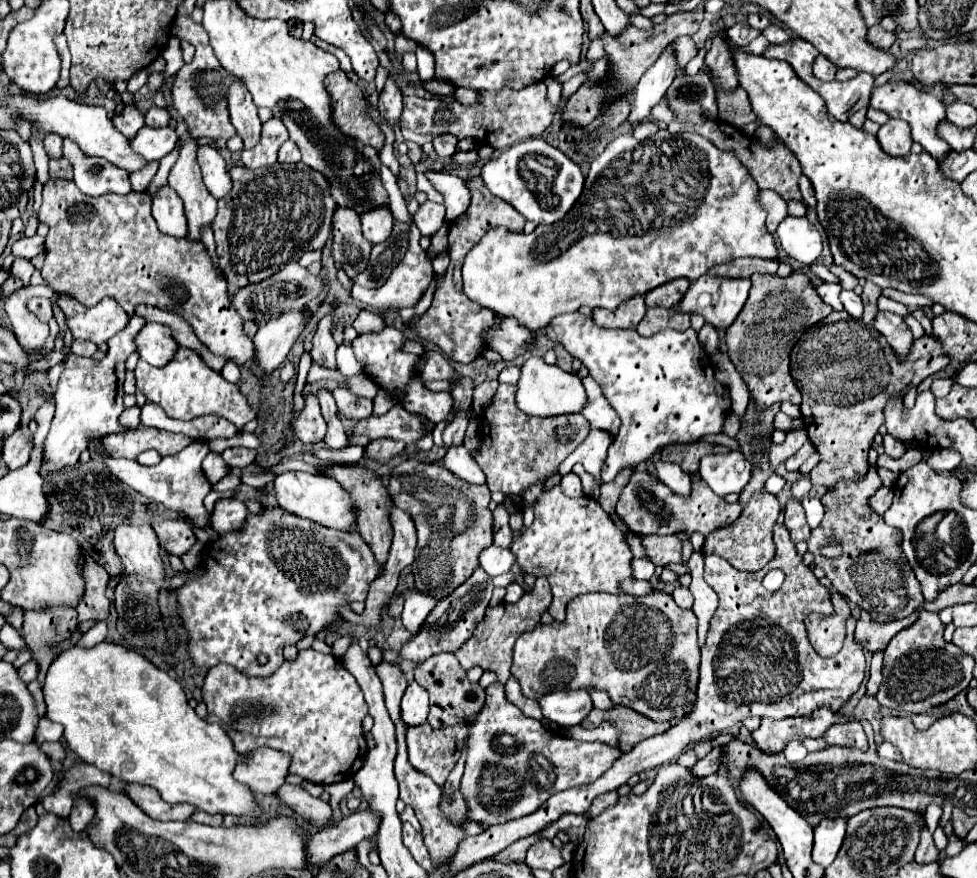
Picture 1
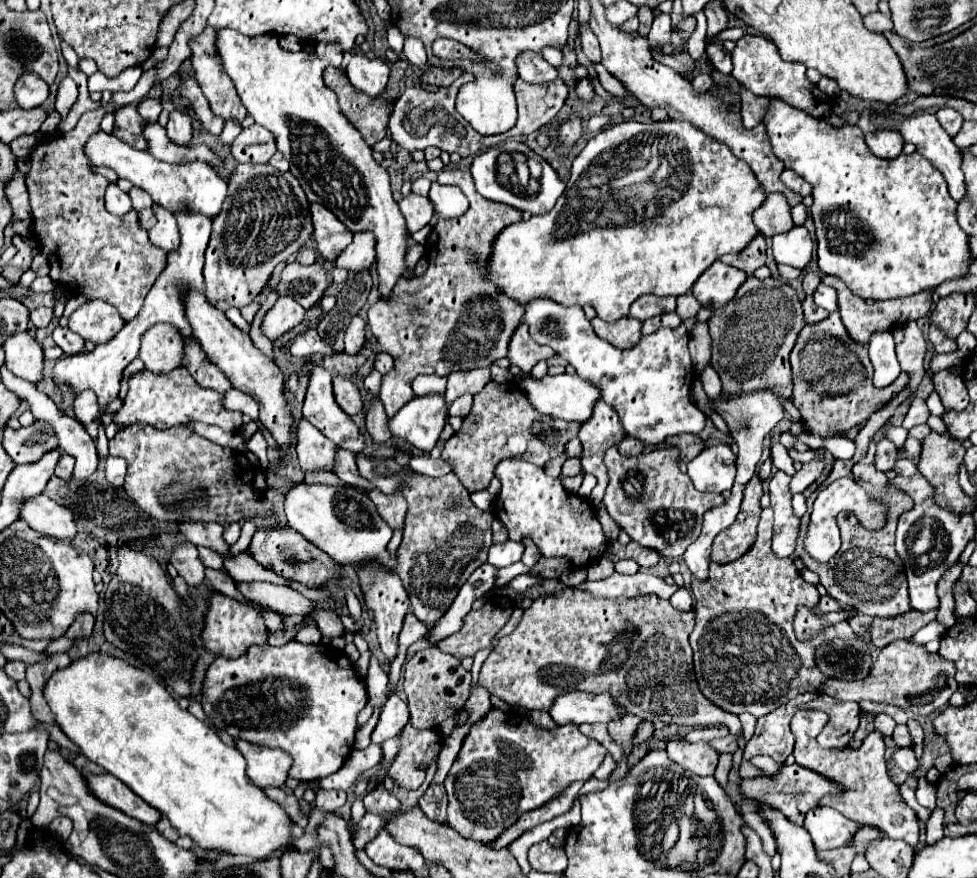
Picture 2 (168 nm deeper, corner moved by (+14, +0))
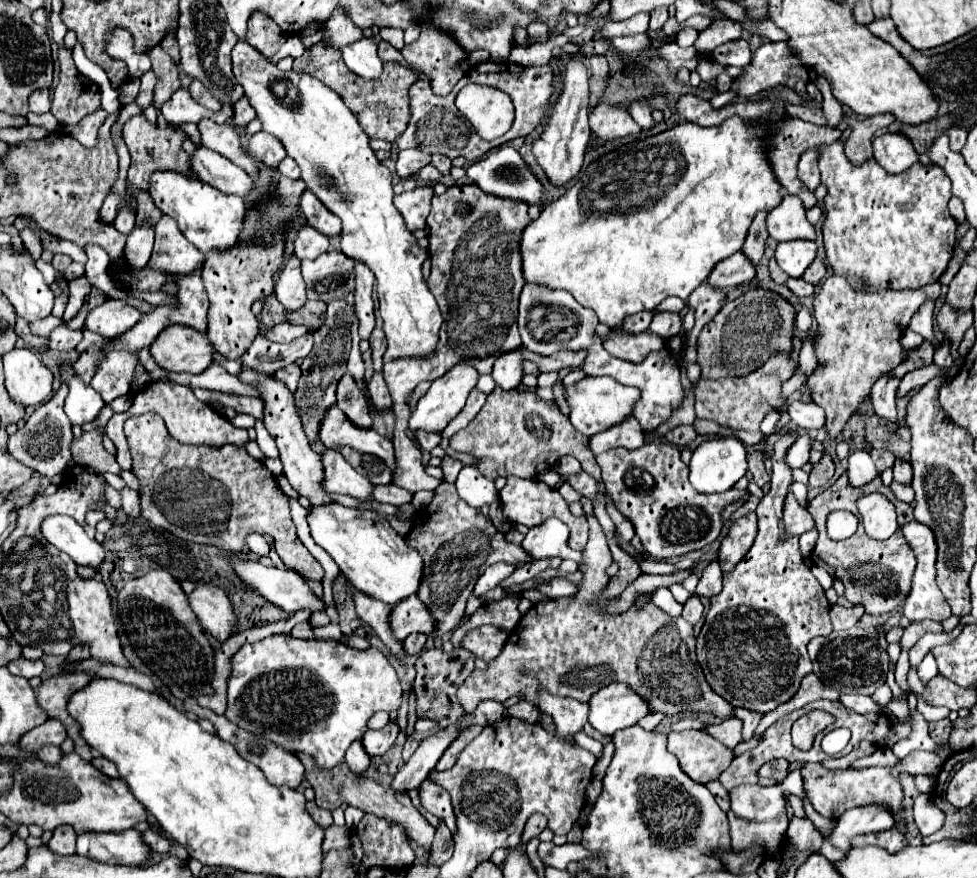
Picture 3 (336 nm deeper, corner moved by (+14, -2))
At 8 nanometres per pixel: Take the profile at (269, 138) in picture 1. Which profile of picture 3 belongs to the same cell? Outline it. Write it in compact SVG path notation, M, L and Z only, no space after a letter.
M258 132L250 138L250 146L248 146L248 154L256 160L266 164L268 168L276 168L284 158L286 158L286 150L282 148L282 144L266 134L266 132Z

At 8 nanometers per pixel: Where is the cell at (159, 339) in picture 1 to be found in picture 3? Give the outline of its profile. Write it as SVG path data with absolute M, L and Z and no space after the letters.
M170 324L166 326L158 338L150 346L152 358L156 364L168 372L188 372L188 374L198 374L204 372L212 364L212 354L216 352L212 342L208 340L206 332L198 332L196 328L182 326L182 324Z

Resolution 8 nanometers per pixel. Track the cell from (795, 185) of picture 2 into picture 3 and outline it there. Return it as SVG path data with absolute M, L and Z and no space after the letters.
M812 148L808 152L804 152L800 156L800 162L798 162L798 178L802 182L806 182L806 186L810 190L816 190L816 186L820 184L820 172L818 172L818 156L820 156L820 150L818 148Z

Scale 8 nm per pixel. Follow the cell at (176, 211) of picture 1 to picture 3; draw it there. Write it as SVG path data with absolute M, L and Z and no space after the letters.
M164 216L156 224L156 242L154 242L154 252L148 262L150 270L156 272L166 272L166 274L190 274L198 268L202 268L206 256L194 248L178 232L178 224L170 220L170 216Z

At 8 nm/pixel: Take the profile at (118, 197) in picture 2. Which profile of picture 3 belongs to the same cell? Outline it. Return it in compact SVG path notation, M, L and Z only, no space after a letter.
M124 206L124 210L114 220L114 228L118 228L118 232L122 232L122 234L130 234L134 230L134 220L136 220L136 216L130 212L128 206Z

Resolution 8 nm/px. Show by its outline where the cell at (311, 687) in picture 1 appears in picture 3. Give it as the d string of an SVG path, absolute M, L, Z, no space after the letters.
M274 634L254 644L244 644L232 658L232 676L228 684L226 718L254 734L266 734L274 744L288 752L304 752L322 768L334 768L354 740L368 730L368 720L384 710L398 712L402 686L396 670L378 648L356 650L336 640L300 640L286 634Z

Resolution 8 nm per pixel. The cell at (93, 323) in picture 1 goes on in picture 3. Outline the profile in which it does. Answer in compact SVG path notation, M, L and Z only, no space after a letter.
M108 300L88 314L84 328L98 332L104 338L120 336L128 332L140 318L142 318L142 312L136 310L134 306L122 300Z

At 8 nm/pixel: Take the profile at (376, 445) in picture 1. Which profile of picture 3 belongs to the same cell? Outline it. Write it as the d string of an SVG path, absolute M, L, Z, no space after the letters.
M374 372L372 380L368 382L368 392L370 392L372 402L376 404L378 410L382 410L382 408L390 408L390 406L392 406L390 392L388 392L388 388L386 388L386 380L384 380L382 372Z

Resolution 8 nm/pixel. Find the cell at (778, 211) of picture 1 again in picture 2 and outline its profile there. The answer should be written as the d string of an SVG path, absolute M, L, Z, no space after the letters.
M768 194L762 206L754 212L754 224L764 238L772 238L774 234L790 230L794 222L790 218L790 206L786 198L782 194Z

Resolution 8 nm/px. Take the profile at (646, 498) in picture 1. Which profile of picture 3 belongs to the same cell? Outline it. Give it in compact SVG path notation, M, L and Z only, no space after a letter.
M652 442L638 450L616 448L598 454L596 462L602 468L608 494L614 498L618 510L634 524L636 536L654 560L670 560L712 544L724 526L722 510L738 500L740 504L750 500L748 490L736 488L722 494L696 492L688 480L690 468L680 460L680 450L672 444Z

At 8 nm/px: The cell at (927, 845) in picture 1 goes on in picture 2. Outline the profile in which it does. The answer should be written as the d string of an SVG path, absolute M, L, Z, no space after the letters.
M798 710L792 718L792 732L796 736L794 746L794 758L796 764L806 766L834 782L838 782L844 792L842 794L828 794L820 800L820 806L830 806L844 814L846 818L858 822L858 824L870 824L880 828L888 838L904 840L912 848L918 844L918 818L912 808L904 802L900 788L890 780L886 772L886 758L884 758L884 742L880 732L872 732L864 738L862 746L858 750L846 748L846 750L826 750L818 746L816 737L821 729L827 724L829 718L824 712L814 710Z

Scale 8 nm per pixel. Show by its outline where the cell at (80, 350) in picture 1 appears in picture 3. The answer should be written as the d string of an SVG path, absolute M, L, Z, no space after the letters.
M58 326L50 334L50 348L60 352L70 352L80 344L80 340L82 340L82 330L70 330L68 326Z

